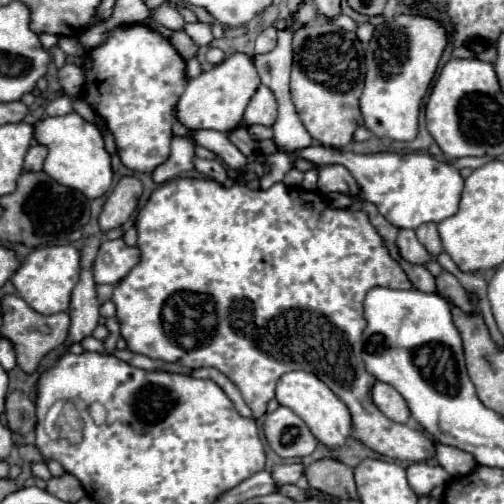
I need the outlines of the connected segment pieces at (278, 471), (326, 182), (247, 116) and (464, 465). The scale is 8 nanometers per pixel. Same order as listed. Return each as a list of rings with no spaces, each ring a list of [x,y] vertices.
[[[280,464],[274,466],[272,476],[278,484],[296,484],[296,480],[304,474],[304,464]]]
[[[342,164],[316,166],[316,170],[318,170],[318,190],[322,194],[344,192],[344,194],[354,196],[358,192],[356,180],[352,180],[352,174]]]
[[[260,86],[244,112],[244,122],[248,126],[252,124],[272,126],[276,122],[276,116],[278,116],[278,108],[276,108],[276,98],[272,96],[272,90],[266,86]]]
[[[436,442],[434,446],[436,446],[436,460],[452,476],[464,476],[476,466],[474,456],[468,456],[468,452],[460,452],[460,448],[448,448],[446,444]]]

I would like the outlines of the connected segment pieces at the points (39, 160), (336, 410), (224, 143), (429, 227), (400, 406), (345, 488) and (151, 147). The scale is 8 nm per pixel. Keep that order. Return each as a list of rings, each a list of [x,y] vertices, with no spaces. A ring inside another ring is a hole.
[[[44,144],[30,146],[30,150],[26,154],[26,160],[24,160],[24,170],[32,170],[32,172],[42,170],[46,154],[48,154],[48,148],[44,148]]]
[[[298,370],[284,374],[276,386],[276,400],[282,406],[292,408],[292,412],[296,412],[308,424],[308,428],[312,428],[316,440],[330,450],[340,448],[350,436],[350,412],[346,404],[320,378],[316,378],[310,372]]]
[[[188,130],[190,138],[194,140],[194,144],[208,148],[210,152],[214,152],[226,166],[234,168],[240,174],[240,168],[246,164],[246,156],[230,142],[226,132],[216,132],[216,130]]]
[[[422,224],[420,228],[416,228],[416,236],[418,236],[418,240],[428,248],[428,252],[430,252],[434,258],[442,252],[442,244],[440,244],[440,236],[438,236],[436,224]]]
[[[376,382],[372,390],[372,398],[374,398],[374,404],[380,408],[380,412],[386,414],[390,420],[400,422],[400,424],[406,424],[410,420],[406,400],[390,384]]]
[[[324,458],[310,464],[306,468],[306,478],[308,478],[308,484],[320,492],[326,492],[344,500],[358,498],[352,468],[348,468],[338,460]]]
[[[132,24],[132,26],[118,26],[102,46],[90,50],[84,62],[84,70],[86,70],[86,84],[82,96],[112,130],[122,164],[134,172],[152,174],[170,156],[172,108],[186,88],[184,60],[174,50],[170,40],[152,32],[148,26]]]

